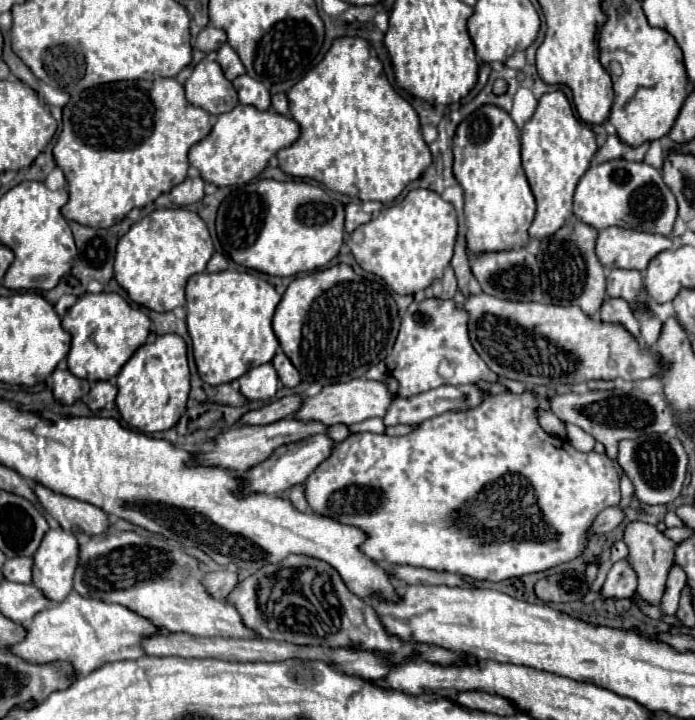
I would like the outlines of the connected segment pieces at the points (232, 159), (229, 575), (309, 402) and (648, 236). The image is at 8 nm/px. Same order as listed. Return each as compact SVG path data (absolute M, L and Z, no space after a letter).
M236 105L232 111L218 115L210 135L190 149L190 165L194 165L206 183L222 185L242 185L256 179L270 157L280 149L292 145L300 137L300 125L292 117L280 115L274 109L258 111L252 105Z
M214 571L214 573L208 573L204 577L204 585L214 597L220 599L234 589L236 579L238 579L236 571Z
M352 379L348 383L332 383L326 385L318 395L314 397L302 397L300 409L292 415L298 421L318 421L324 425L336 425L336 423L360 423L370 417L384 417L388 405L392 401L392 395L388 393L386 385L380 381L368 381L368 379Z
M608 227L598 233L596 257L604 267L646 269L648 263L662 251L672 249L672 241L662 235Z

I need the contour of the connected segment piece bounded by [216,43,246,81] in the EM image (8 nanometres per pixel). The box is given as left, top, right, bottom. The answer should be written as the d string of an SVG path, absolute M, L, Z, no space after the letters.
M224 43L224 45L218 49L218 59L216 59L216 61L220 63L224 75L226 75L230 81L236 79L238 75L244 75L244 73L246 73L246 71L244 71L244 65L242 65L242 61L240 61L240 57L236 55L236 51L234 51L228 43Z

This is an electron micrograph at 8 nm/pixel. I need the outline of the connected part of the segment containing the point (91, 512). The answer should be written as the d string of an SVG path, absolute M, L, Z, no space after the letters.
M40 483L34 485L34 493L44 511L54 517L64 531L100 535L108 529L108 517L96 505L54 493Z

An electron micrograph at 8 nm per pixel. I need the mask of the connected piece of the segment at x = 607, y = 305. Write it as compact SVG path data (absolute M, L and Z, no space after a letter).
M606 297L604 305L598 311L598 319L608 321L608 323L624 325L624 329L628 329L628 333L632 333L632 337L636 337L636 339L640 337L640 325L638 325L634 313L630 311L630 307L624 299Z

